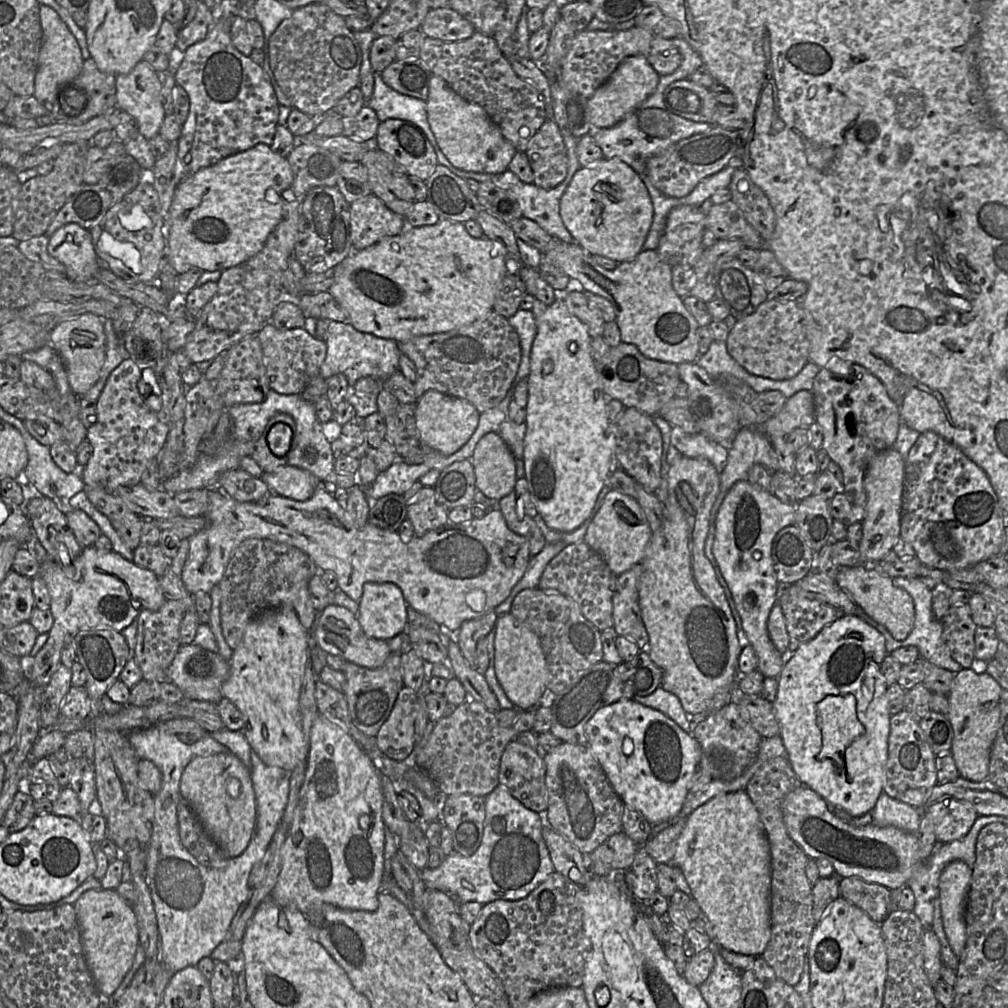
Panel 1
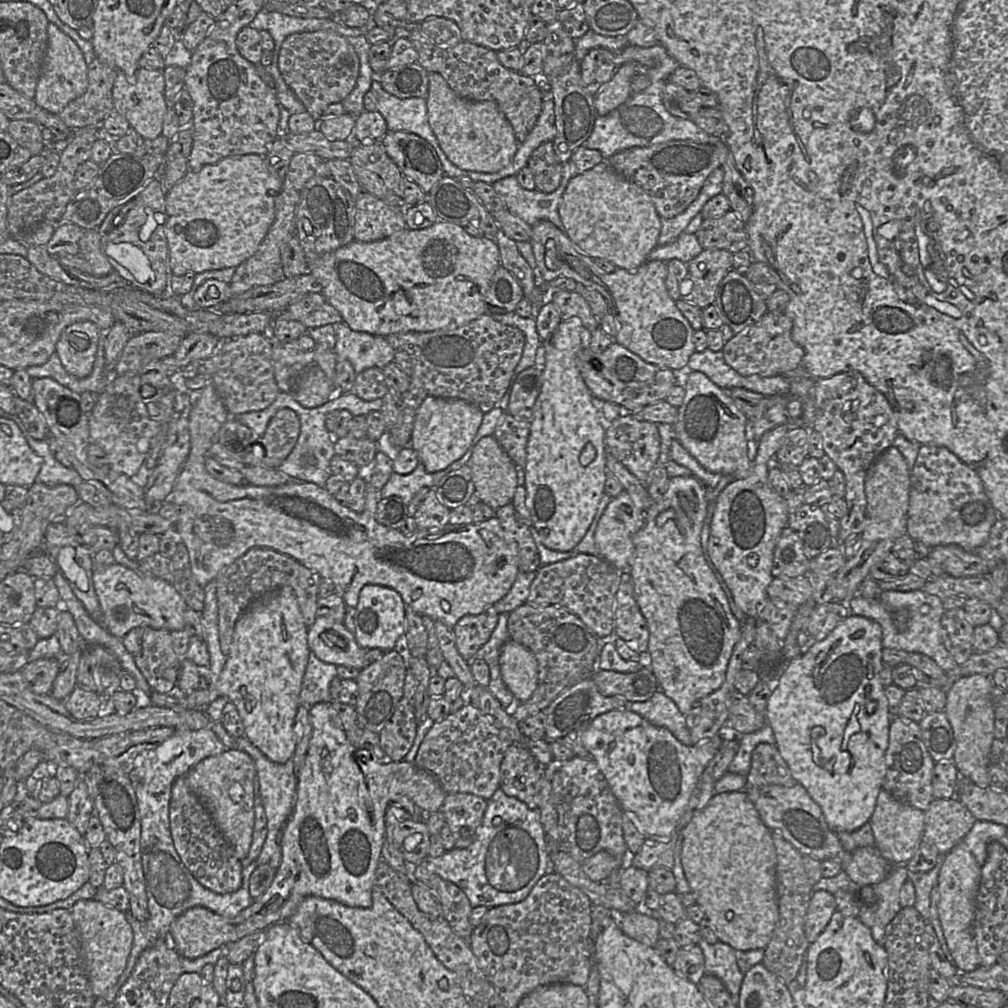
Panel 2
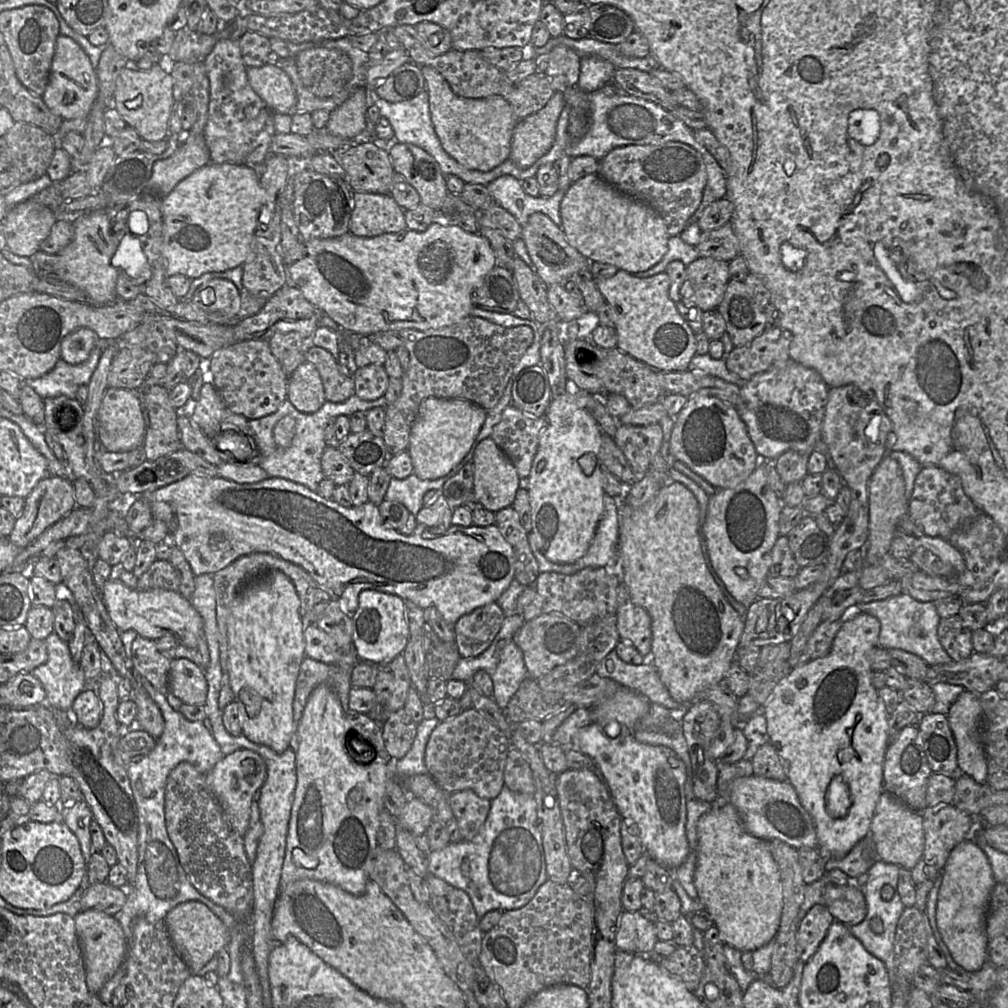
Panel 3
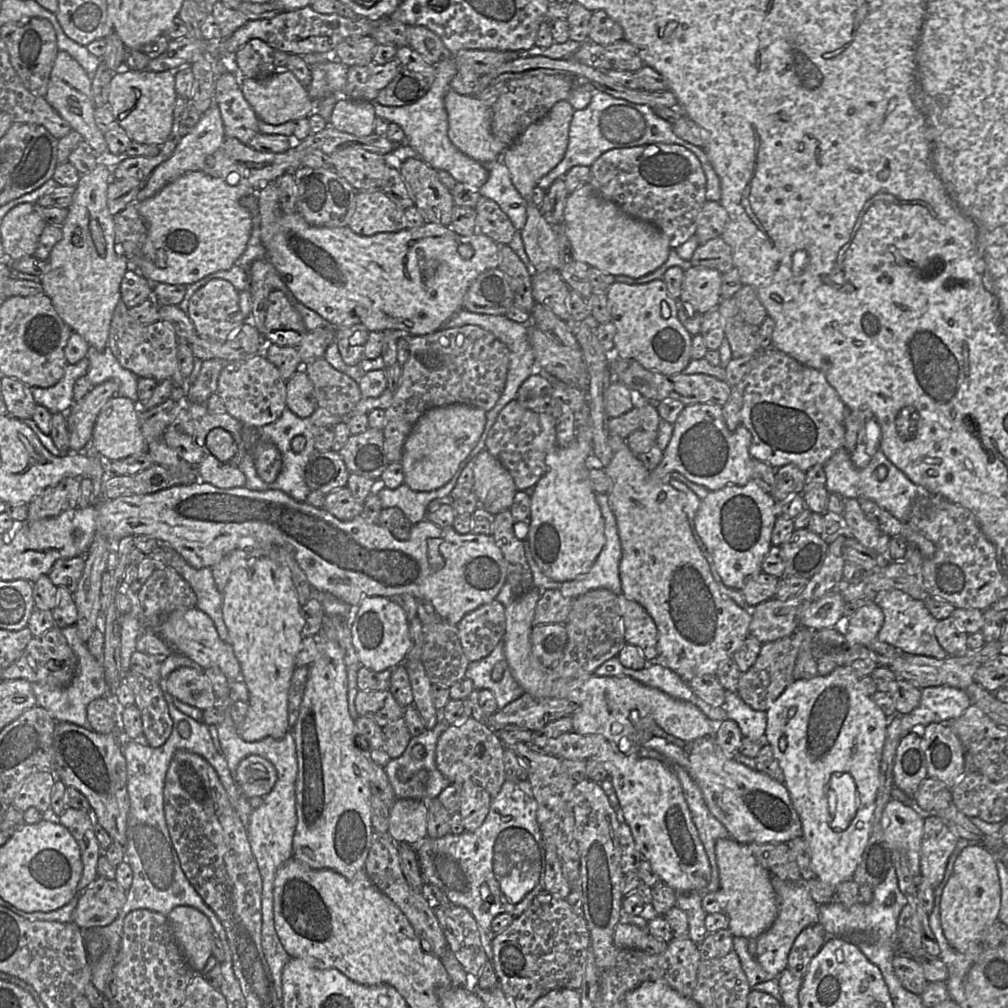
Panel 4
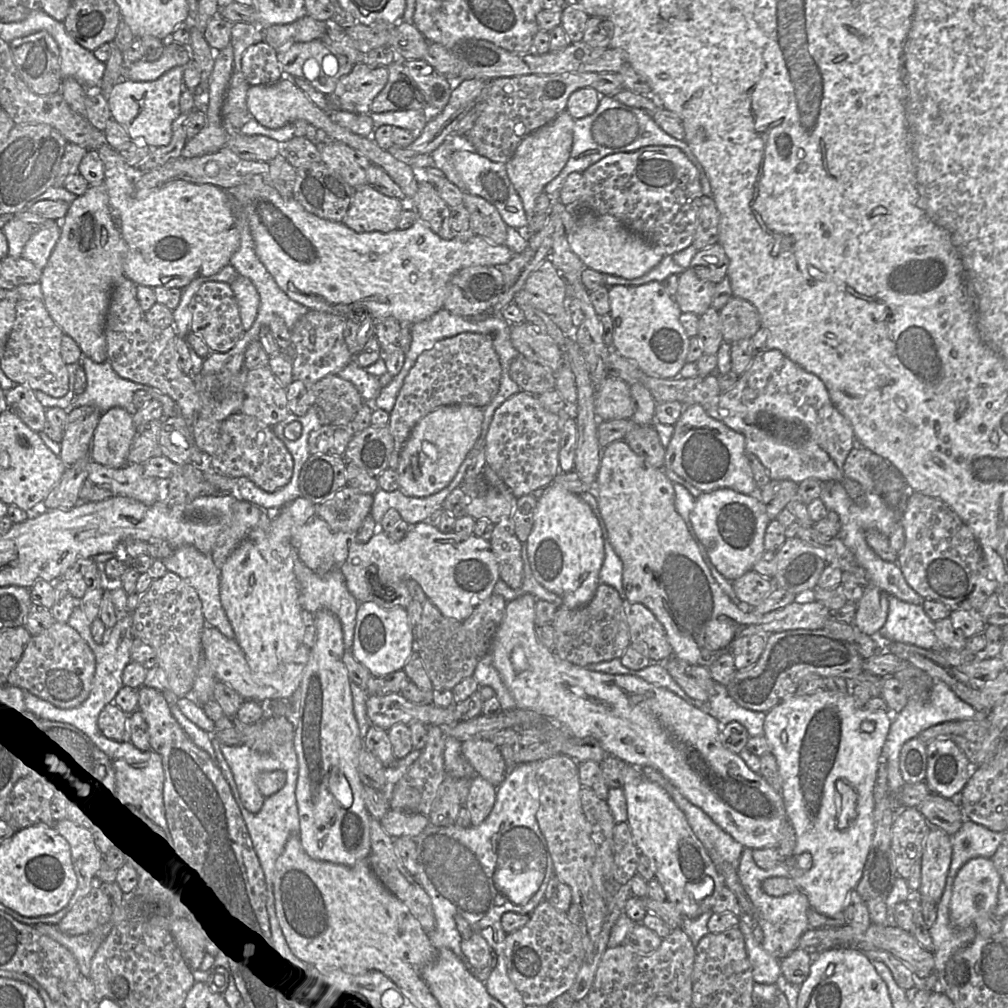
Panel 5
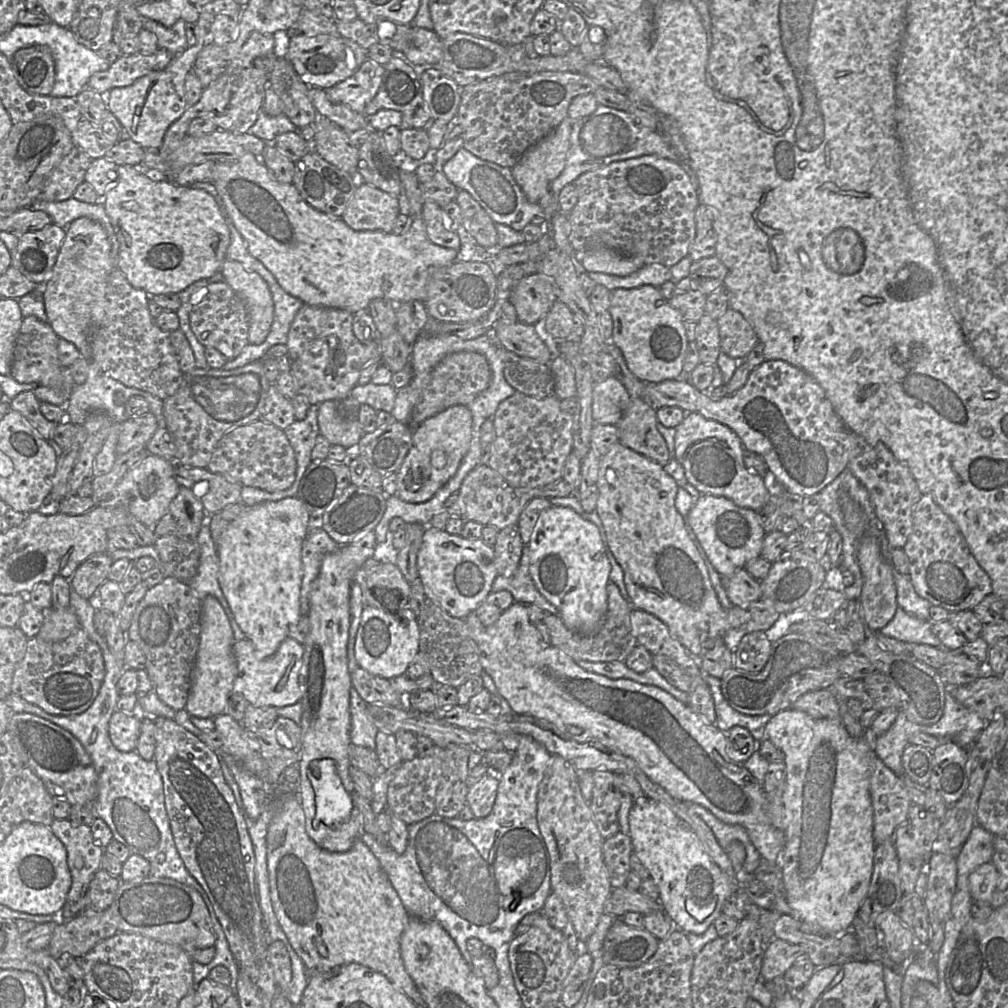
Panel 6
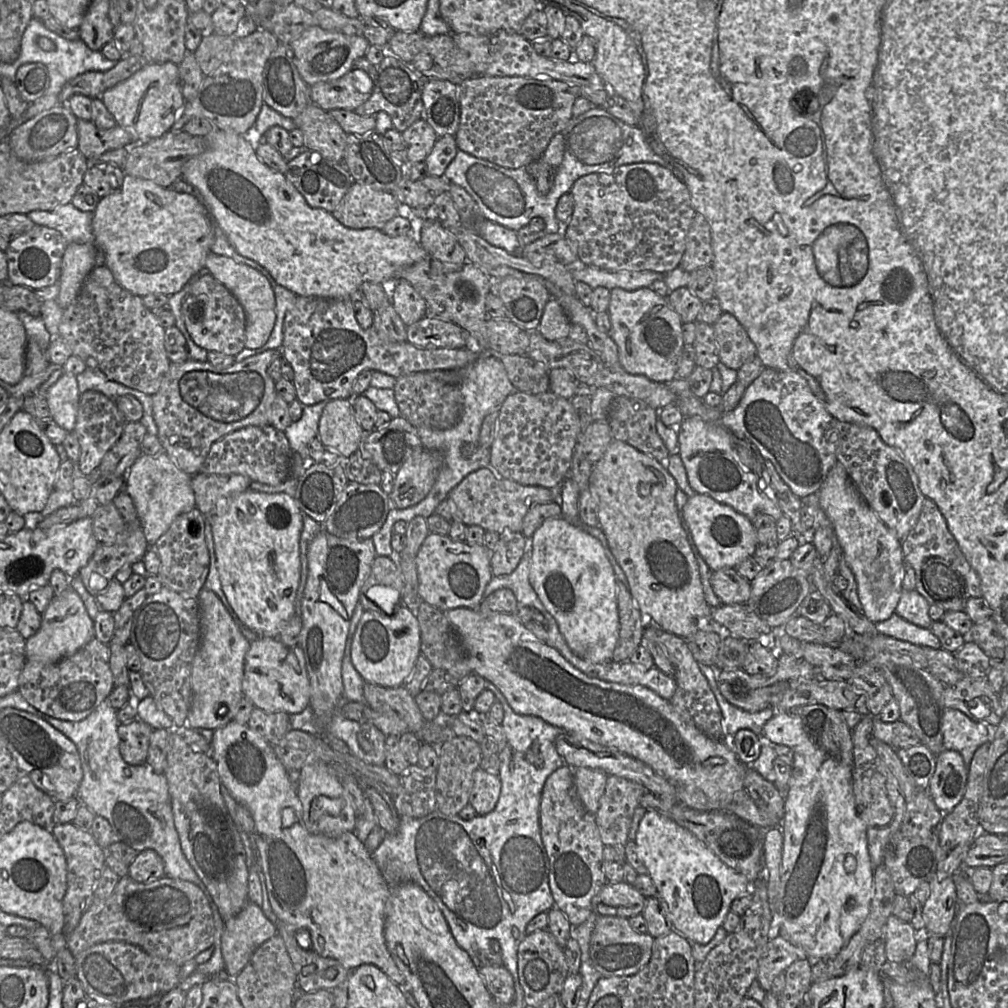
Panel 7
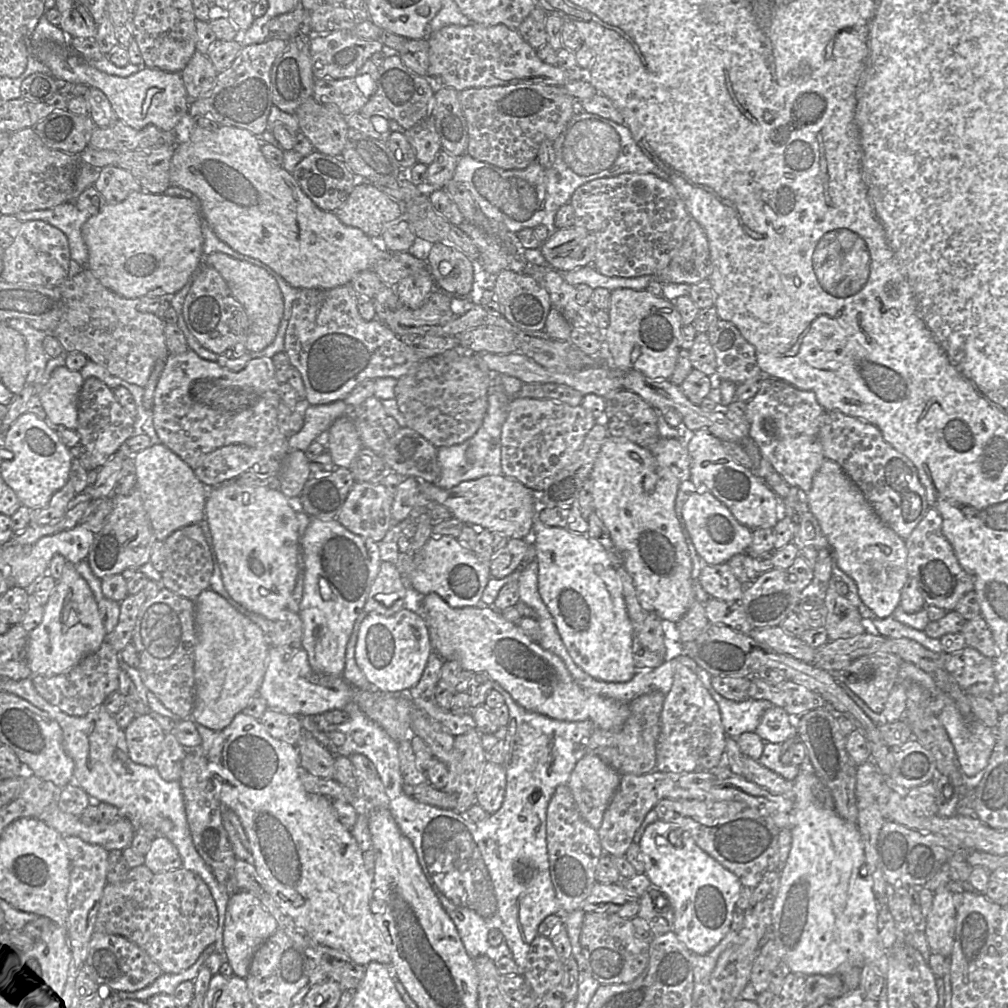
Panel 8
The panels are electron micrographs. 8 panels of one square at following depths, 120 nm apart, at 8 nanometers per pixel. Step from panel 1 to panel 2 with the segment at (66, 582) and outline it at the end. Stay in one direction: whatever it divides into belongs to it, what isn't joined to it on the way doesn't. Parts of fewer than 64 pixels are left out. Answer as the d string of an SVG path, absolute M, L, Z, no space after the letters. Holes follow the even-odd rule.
M116 562L104 569L95 569L93 563L92 578L103 613L102 625L113 636L122 639L131 629L146 626L169 631L185 629L184 612L188 606L169 582ZM41 658L29 662L21 671L23 678L32 692L49 694L60 668L58 659Z

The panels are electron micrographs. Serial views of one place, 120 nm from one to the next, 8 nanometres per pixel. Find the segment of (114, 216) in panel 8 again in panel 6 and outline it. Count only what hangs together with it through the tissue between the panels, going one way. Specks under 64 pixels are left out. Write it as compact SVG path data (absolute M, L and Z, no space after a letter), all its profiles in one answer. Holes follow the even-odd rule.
M120 165L117 168L116 183L108 189L105 197L101 198L100 201L103 202L105 211L119 241L117 268L125 274L127 280L133 287L144 290L148 295L179 293L195 281L211 277L217 271L221 270L222 264L226 260L226 252L231 241L231 233L223 213L223 203L221 207L220 203L206 190L179 185L168 180L155 181L142 174L140 170L134 166Z

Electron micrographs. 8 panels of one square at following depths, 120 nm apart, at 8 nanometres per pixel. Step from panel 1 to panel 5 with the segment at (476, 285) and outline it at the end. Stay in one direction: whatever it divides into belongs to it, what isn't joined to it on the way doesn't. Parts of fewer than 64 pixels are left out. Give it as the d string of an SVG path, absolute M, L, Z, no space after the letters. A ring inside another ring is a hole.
M254 175L243 184L227 189L242 204L255 241L256 253L280 288L293 300L312 310L361 321L368 316L376 320L394 317L401 324L415 324L443 308L448 284L459 270L470 266L501 266L514 253L505 244L494 244L482 236L461 239L457 235L445 240L434 233L419 217L407 229L358 233L343 222L320 218L307 211L293 197L282 196L272 185Z

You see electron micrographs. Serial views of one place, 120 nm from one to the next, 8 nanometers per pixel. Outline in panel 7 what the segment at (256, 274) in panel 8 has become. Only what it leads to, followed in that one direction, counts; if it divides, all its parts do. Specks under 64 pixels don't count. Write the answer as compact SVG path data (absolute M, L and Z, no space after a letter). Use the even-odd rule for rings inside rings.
M210 252L206 259L206 267L239 301L246 314L245 347L261 348L266 344L276 321L276 300L269 280L258 270L238 263L231 257Z

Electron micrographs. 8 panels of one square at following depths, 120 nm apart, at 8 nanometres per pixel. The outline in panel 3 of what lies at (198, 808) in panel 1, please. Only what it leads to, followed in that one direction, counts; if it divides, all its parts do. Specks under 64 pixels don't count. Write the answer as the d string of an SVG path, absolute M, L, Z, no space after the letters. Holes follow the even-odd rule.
M240 749L224 756L206 777L206 784L219 802L230 829L244 838L250 820L251 804L255 792L259 791L267 776L264 759L257 753Z

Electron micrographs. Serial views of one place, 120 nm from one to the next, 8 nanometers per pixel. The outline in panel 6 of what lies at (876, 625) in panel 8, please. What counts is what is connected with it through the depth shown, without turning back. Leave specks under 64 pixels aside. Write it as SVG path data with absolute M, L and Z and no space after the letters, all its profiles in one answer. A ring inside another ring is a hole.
M898 605L893 618L879 632L908 643L944 648L940 639L933 634L931 624L929 619L919 619Z

